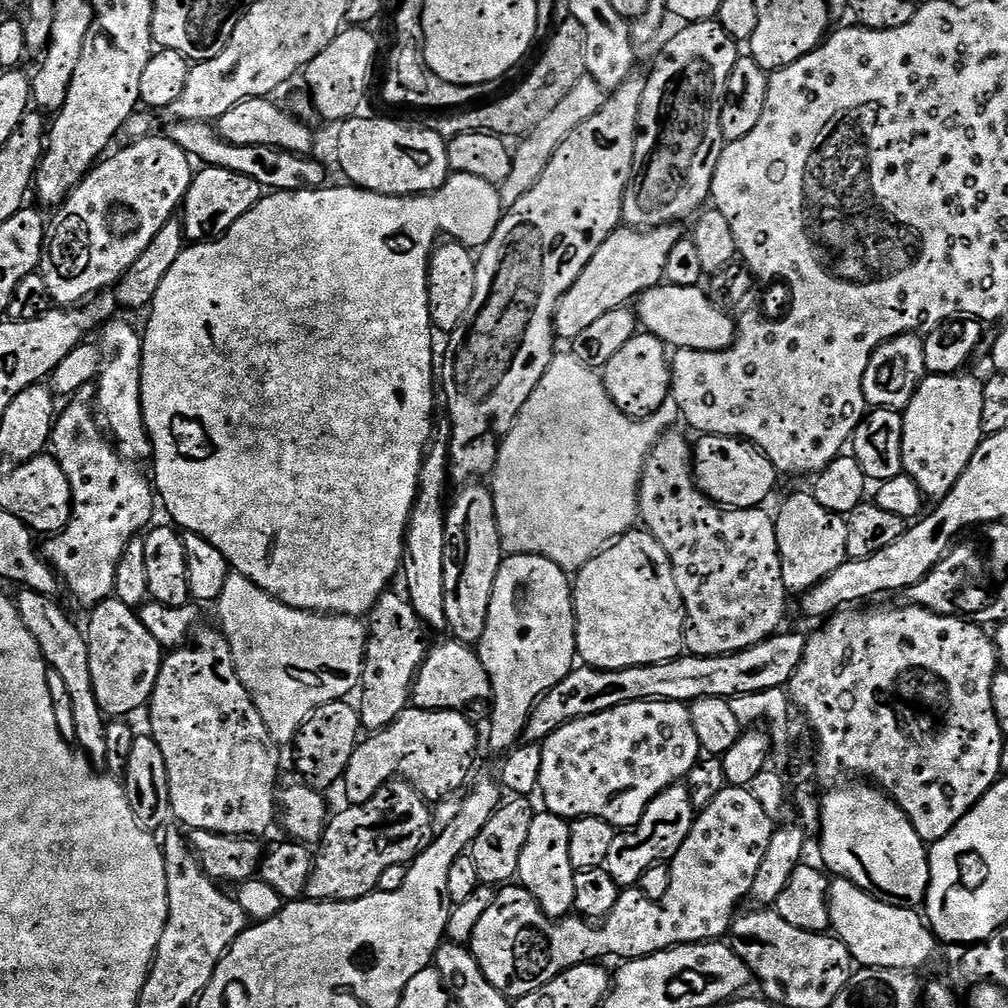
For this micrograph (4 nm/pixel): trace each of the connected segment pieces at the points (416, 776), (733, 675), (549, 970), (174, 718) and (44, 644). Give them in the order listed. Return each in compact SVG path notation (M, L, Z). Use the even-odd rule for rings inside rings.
M409 706L398 719L390 726L386 726L381 732L371 733L367 738L361 739L359 746L354 750L354 758L350 758L350 766L346 766L342 789L349 805L365 804L372 800L374 794L384 784L391 780L402 779L414 785L425 800L435 802L444 800L451 792L456 792L464 783L469 783L468 775L476 764L476 747L481 747L482 740L476 737L476 728L467 720L463 711L457 710L426 710Z
M781 631L775 636L758 642L746 650L733 652L731 656L694 656L682 654L665 664L630 666L626 670L602 670L587 666L573 667L572 672L558 686L551 688L534 706L523 739L542 742L554 730L562 730L578 718L590 718L590 714L602 714L614 706L639 700L673 700L691 705L694 700L722 698L732 700L735 696L758 694L766 690L784 688L794 678L802 662L805 637L796 632Z
M729 786L714 798L714 802L710 802L710 806L699 809L686 842L682 842L678 854L670 861L672 881L666 898L651 900L639 887L633 886L621 891L612 913L595 924L576 914L563 918L547 916L525 888L504 886L497 891L490 910L482 914L478 926L474 926L470 947L490 986L515 1002L526 994L537 992L546 986L546 982L558 978L558 974L579 964L603 961L603 956L620 956L621 961L637 960L680 944L719 941L729 935L732 921L741 907L739 904L751 897L754 878L758 878L758 866L762 866L762 858L766 858L773 831L774 822L752 791Z
M215 627L203 628L195 633L196 648L181 646L165 655L152 699L146 705L148 720L152 723L150 735L154 742L158 742L162 758L166 758L173 817L177 821L180 819L179 823L185 829L197 828L227 836L260 838L278 820L276 783L280 780L282 748L270 734L266 722L262 722L262 714L258 714L252 695L246 686L242 686L236 673L232 646L223 631Z
M21 587L15 593L14 603L22 622L26 622L26 630L34 634L34 642L38 642L38 650L44 655L44 663L49 668L58 670L70 689L70 703L74 706L75 743L79 745L85 756L93 765L108 764L106 754L106 734L108 724L104 711L98 706L98 698L94 698L94 681L90 679L90 646L85 629L80 628L68 617L68 612L59 604L56 596L38 594L34 590Z

